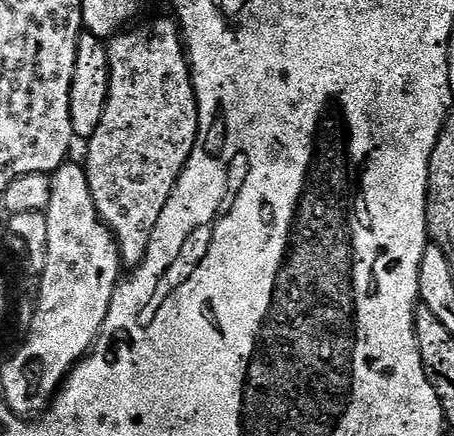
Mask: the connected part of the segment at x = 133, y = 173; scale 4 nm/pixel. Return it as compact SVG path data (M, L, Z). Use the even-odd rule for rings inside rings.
M172 16L169 17L157 17L154 21L149 21L146 25L131 30L130 33L121 31L116 36L108 39L109 94L106 95L105 110L102 113L101 122L87 139L89 150L86 151L85 158L83 158L85 174L89 180L91 195L95 199L97 213L104 218L106 225L112 229L121 250L122 258L125 259L129 259L129 257L133 257L133 259L140 258L143 248L149 242L149 232L155 227L159 215L163 215L163 207L167 207L167 199L171 199L179 175L185 170L185 164L189 162L191 151L199 143L197 128L202 128L203 125L202 90L197 87L198 78L191 72L191 62L187 56L187 46L183 40L180 24Z

